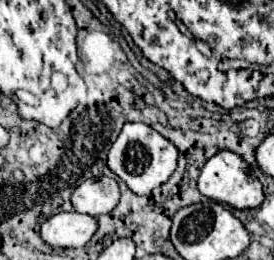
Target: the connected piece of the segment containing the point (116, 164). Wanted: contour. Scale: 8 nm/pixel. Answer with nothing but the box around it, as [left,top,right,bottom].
[107,122,179,194]

